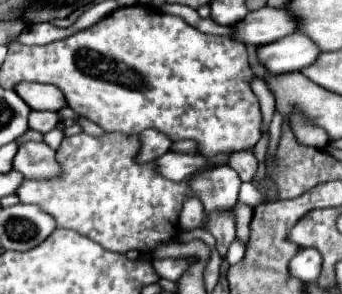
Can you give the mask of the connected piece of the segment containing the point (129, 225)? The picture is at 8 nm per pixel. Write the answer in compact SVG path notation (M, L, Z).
M77 133L73 137L65 137L55 153L57 163L61 165L61 175L53 179L25 179L25 183L21 183L21 187L17 189L17 197L21 199L21 203L33 203L39 205L43 211L49 211L49 215L55 217L57 227L73 229L97 241L109 251L127 253L131 249L137 249L139 253L153 255L157 247L179 239L179 235L183 233L179 225L183 203L195 193L191 189L191 177L177 183L157 173L155 161L137 163L139 149L139 135L105 133L103 137L91 137L85 133Z

